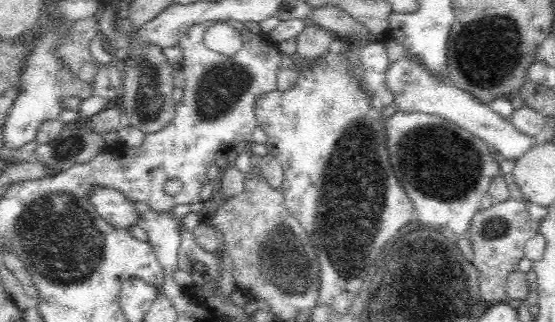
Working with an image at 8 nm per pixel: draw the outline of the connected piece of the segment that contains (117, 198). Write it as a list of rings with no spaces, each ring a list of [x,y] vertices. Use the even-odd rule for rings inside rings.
[[[106,186],[93,187],[89,194],[89,202],[95,212],[108,224],[127,230],[129,226],[136,225],[139,220],[135,204],[127,200],[122,192]]]

